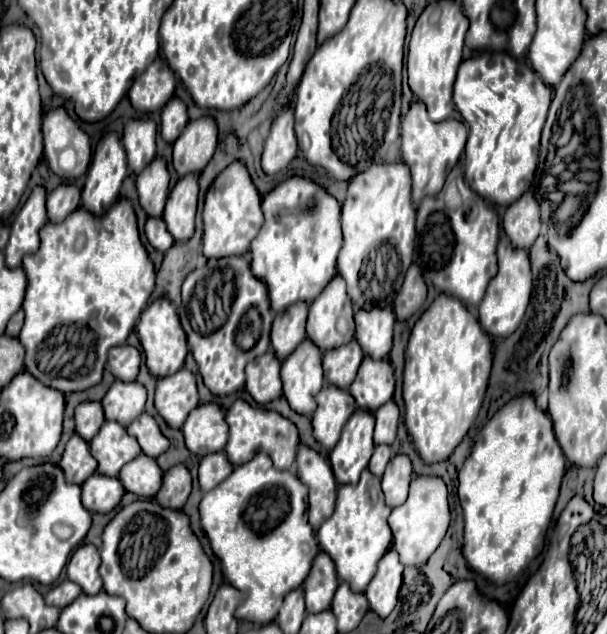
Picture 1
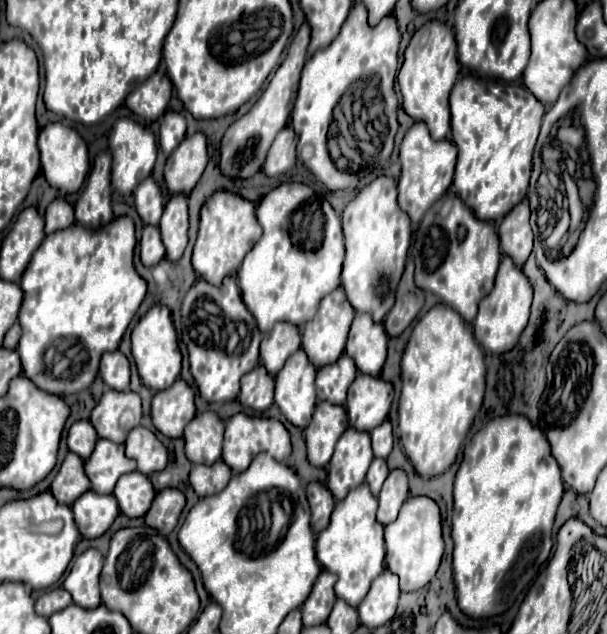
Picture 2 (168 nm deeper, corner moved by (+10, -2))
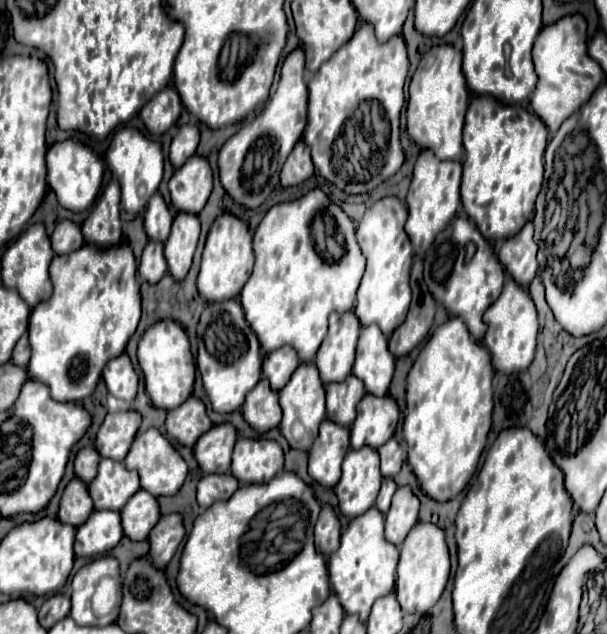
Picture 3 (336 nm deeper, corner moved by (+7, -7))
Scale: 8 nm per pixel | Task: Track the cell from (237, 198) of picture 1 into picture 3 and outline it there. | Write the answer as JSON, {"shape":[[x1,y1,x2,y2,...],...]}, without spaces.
{"shape":[[223,213,221,217,215,219,207,243,203,249,203,259,201,259,201,271,197,279,199,293,205,301,229,301,229,297,237,299,243,285,251,277,253,271,253,249,251,249,251,231,247,223,237,219,235,215]]}

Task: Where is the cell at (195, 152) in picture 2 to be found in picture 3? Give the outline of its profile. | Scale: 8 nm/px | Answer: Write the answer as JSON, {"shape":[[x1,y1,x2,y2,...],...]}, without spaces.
{"shape":[[193,155,169,181,173,207,181,213,199,215,213,191,213,173,209,163]]}

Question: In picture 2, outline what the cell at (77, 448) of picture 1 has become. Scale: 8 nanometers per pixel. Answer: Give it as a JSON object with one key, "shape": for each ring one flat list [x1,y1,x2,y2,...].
{"shape":[[68,452,58,474,56,474,56,478,52,480,52,486,50,486,52,496,60,504,70,506,88,488,90,488,90,480,84,472,84,460,78,454]]}

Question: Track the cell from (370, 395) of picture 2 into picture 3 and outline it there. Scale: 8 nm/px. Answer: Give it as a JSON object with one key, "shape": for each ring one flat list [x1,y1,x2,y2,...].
{"shape":[[365,395,357,405,357,419,351,427,351,447,379,449,395,433,399,421,399,407,389,395]]}

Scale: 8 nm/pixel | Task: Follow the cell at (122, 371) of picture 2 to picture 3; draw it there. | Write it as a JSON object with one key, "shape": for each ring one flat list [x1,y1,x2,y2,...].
{"shape":[[127,353,111,359,105,365,103,379,105,379,109,393,115,395,117,399,123,399,123,401,129,401,129,403,135,399,139,377,137,377]]}

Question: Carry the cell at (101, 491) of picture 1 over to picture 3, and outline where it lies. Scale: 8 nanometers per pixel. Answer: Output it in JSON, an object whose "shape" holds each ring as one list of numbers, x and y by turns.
{"shape":[[93,511,87,523,77,529,75,555,97,557,111,551,123,537,121,515,117,511]]}

